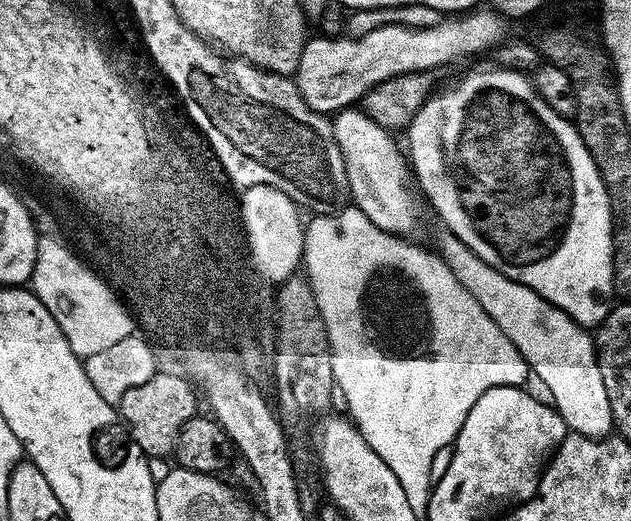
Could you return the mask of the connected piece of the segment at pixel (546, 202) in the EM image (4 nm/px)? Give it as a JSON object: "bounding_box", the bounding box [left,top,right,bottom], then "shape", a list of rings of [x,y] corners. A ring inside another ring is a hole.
{"bounding_box":[405,68,615,331],"shape":[[[494,68],[479,69],[476,73],[465,74],[452,89],[447,89],[444,93],[436,92],[428,97],[423,106],[419,108],[417,115],[405,130],[408,149],[406,152],[409,154],[409,165],[413,170],[414,180],[415,177],[419,180],[419,185],[423,188],[428,203],[435,208],[436,215],[447,224],[444,225],[446,232],[461,239],[461,243],[465,243],[467,249],[472,249],[477,256],[485,259],[485,263],[489,263],[489,267],[501,271],[501,275],[537,291],[537,295],[541,295],[541,299],[553,303],[553,307],[559,308],[579,326],[588,331],[594,330],[609,315],[615,292],[615,284],[613,283],[615,239],[607,188],[574,124],[568,118],[553,111],[553,108],[549,107],[549,103],[545,103],[545,99],[541,99],[532,78],[526,72],[517,69]]]}

